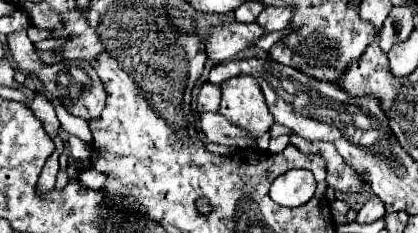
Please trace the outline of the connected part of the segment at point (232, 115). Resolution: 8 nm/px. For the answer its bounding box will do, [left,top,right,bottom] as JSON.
[219,77,273,137]

